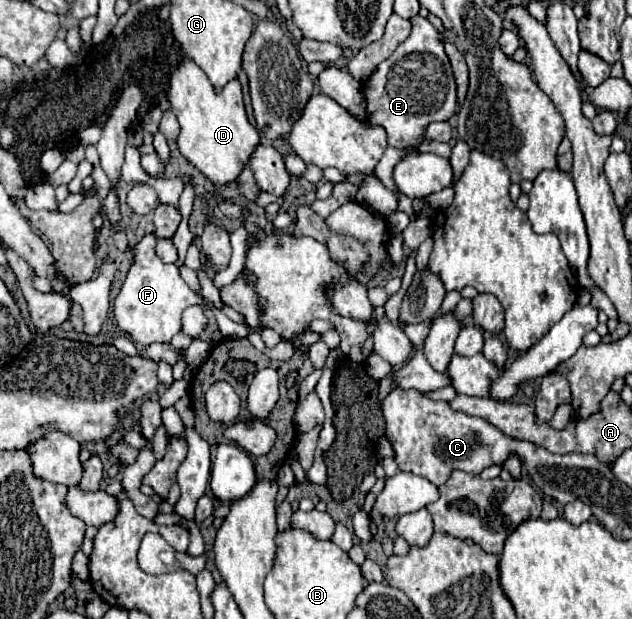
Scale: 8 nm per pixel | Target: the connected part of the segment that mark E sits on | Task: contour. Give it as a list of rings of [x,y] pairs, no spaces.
[[[413,16],[411,18],[413,30],[405,42],[399,44],[399,48],[379,64],[377,72],[363,84],[363,94],[367,102],[367,118],[373,126],[381,126],[387,132],[387,144],[393,148],[409,148],[415,142],[421,142],[421,132],[427,128],[429,122],[435,120],[449,120],[457,110],[457,96],[455,96],[455,80],[451,72],[449,58],[443,48],[443,40],[439,32],[429,24],[427,18]]]

